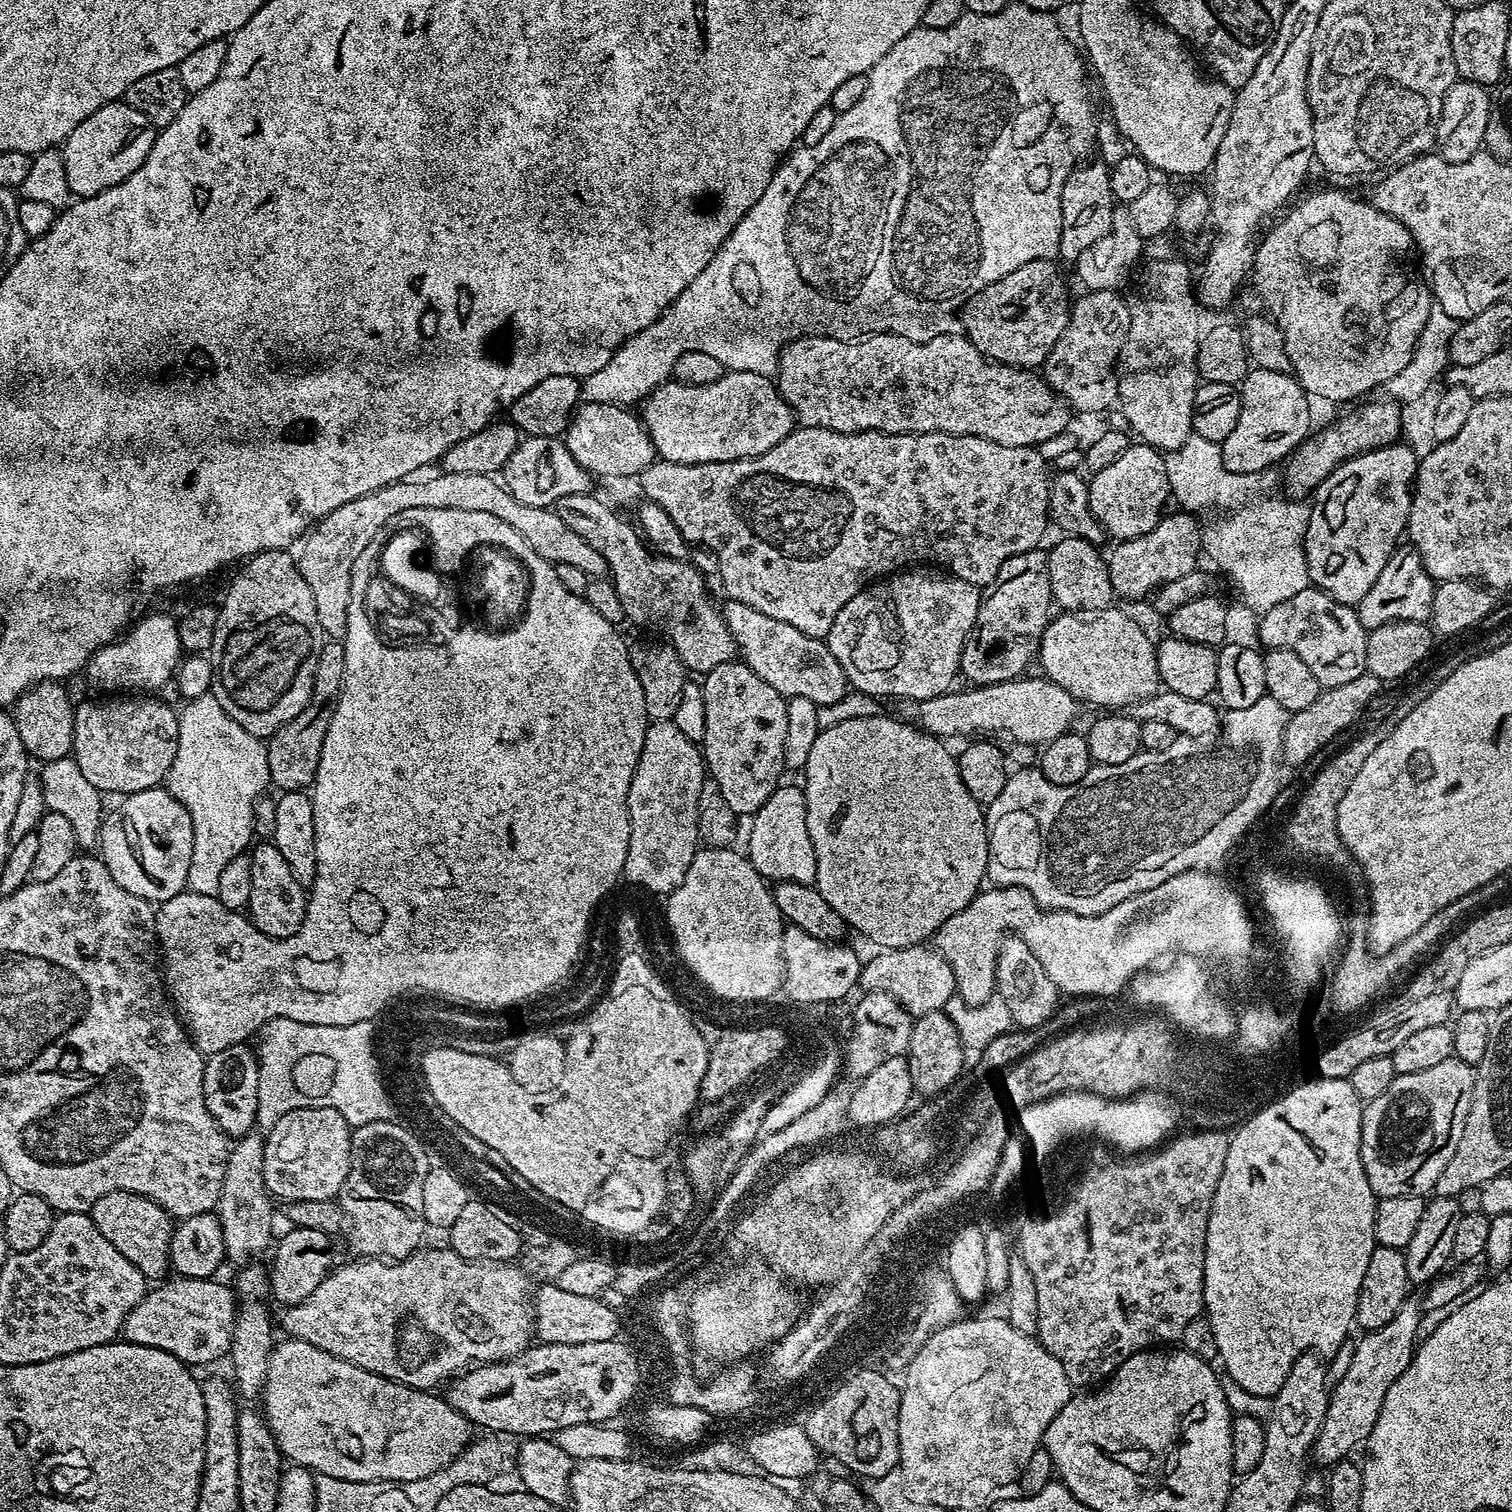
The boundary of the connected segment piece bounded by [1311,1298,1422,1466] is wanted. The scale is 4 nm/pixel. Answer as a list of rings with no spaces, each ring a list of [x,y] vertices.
[[[1409,1298],[1386,1322],[1386,1326],[1378,1326],[1363,1333],[1361,1340],[1355,1341],[1354,1358],[1350,1358],[1350,1366],[1342,1378],[1331,1385],[1328,1394],[1328,1405],[1320,1433],[1312,1447],[1311,1459],[1325,1466],[1347,1460],[1356,1447],[1363,1445],[1374,1430],[1374,1422],[1378,1422],[1378,1414],[1382,1410],[1382,1402],[1386,1402],[1386,1390],[1398,1382],[1398,1374],[1410,1366],[1412,1354],[1417,1345],[1415,1334],[1422,1308],[1415,1299]]]

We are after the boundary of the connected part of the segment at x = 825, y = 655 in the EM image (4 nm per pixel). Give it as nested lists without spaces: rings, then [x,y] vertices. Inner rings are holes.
[[[731,598],[722,604],[724,621],[736,643],[739,659],[762,678],[770,682],[774,690],[784,697],[805,696],[816,705],[838,702],[850,690],[850,685],[838,658],[830,654],[827,643],[819,636],[807,636],[802,630],[778,622],[778,618],[769,618],[762,610],[746,606]]]

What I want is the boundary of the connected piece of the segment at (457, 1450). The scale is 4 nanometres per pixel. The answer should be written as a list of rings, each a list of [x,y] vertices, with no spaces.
[[[284,1338],[281,1344],[279,1341],[279,1343],[273,1347],[270,1358],[268,1359],[266,1382],[264,1383],[262,1393],[262,1401],[264,1400],[262,1415],[264,1421],[268,1423],[270,1430],[274,1434],[276,1444],[280,1447],[281,1457],[288,1459],[289,1456],[290,1459],[288,1460],[291,1461],[293,1465],[306,1467],[321,1476],[338,1478],[344,1481],[345,1484],[378,1484],[381,1482],[405,1484],[406,1482],[414,1482],[418,1478],[426,1478],[430,1474],[442,1470],[450,1462],[454,1462],[454,1458],[461,1456],[464,1449],[467,1448],[474,1439],[474,1425],[472,1425],[461,1412],[453,1410],[443,1395],[436,1395],[440,1394],[432,1390],[411,1388],[405,1384],[400,1384],[397,1380],[382,1378],[370,1370],[362,1370],[358,1366],[354,1366],[354,1362],[346,1362],[334,1354],[326,1354],[326,1350],[318,1350],[318,1346],[310,1346],[310,1342]]]

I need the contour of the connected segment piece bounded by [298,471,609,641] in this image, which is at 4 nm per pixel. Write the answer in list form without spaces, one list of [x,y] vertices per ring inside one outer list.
[[[437,471],[436,476],[428,476],[425,480],[416,480],[420,478],[409,478],[399,480],[393,484],[388,484],[385,488],[379,488],[377,492],[362,494],[362,498],[354,498],[354,502],[346,502],[338,506],[330,514],[326,514],[321,520],[315,521],[314,527],[303,537],[298,551],[298,567],[302,578],[306,578],[306,586],[310,586],[310,594],[314,594],[314,610],[318,610],[318,622],[320,623],[321,633],[325,637],[343,641],[346,634],[346,614],[350,610],[350,586],[352,585],[352,567],[362,554],[362,550],[387,525],[388,520],[394,514],[402,514],[402,510],[411,508],[429,508],[430,510],[478,510],[482,514],[494,514],[494,518],[502,518],[506,526],[511,526],[526,538],[530,550],[542,558],[546,558],[552,565],[558,565],[567,562],[569,566],[578,566],[589,578],[604,578],[609,575],[608,563],[606,558],[586,538],[579,534],[574,534],[562,518],[552,508],[539,508],[538,506],[526,506],[526,502],[518,502],[509,494],[508,489],[496,476],[487,476],[486,474],[450,474],[449,472]]]

